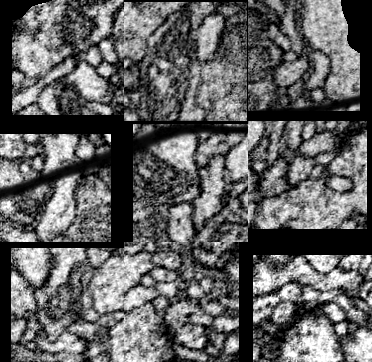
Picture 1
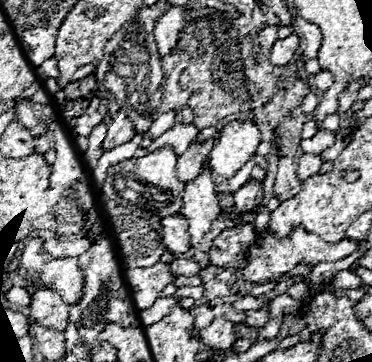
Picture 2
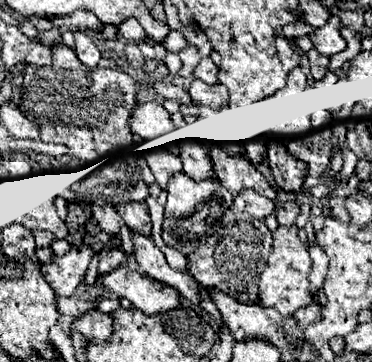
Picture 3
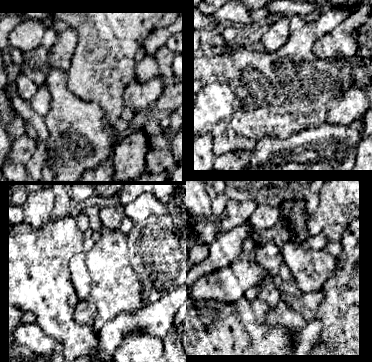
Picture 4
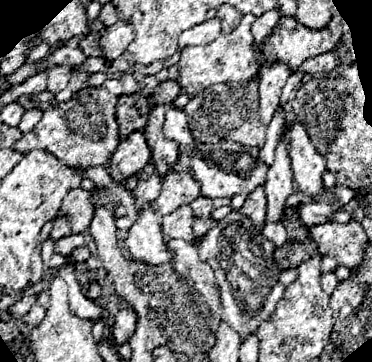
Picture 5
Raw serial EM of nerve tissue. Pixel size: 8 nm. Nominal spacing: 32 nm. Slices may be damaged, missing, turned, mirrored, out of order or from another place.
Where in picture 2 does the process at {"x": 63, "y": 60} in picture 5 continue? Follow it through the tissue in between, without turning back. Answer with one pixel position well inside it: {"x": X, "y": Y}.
{"x": 258, "y": 319}

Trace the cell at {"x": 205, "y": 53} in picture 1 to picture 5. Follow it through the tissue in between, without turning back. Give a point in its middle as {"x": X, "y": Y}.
{"x": 224, "y": 354}

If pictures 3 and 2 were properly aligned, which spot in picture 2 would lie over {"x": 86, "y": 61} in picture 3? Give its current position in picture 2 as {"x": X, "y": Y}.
{"x": 273, "y": 53}

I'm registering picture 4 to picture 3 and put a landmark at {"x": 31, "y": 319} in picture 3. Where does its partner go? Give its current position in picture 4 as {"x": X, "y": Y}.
{"x": 342, "y": 314}

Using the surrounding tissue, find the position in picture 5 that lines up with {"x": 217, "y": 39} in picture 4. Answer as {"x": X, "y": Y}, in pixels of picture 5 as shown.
{"x": 92, "y": 275}

